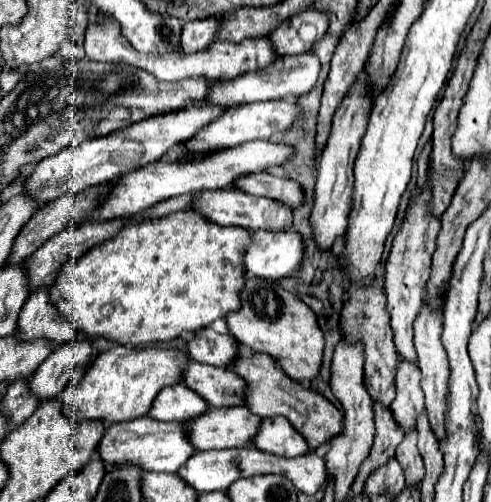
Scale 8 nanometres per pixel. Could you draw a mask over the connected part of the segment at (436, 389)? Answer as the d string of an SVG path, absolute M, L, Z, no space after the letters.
M423 304L421 314L415 320L415 350L419 356L421 390L425 394L425 412L437 440L445 438L445 380L449 380L449 362L447 362L445 348L441 344L441 328L443 328L443 314Z

